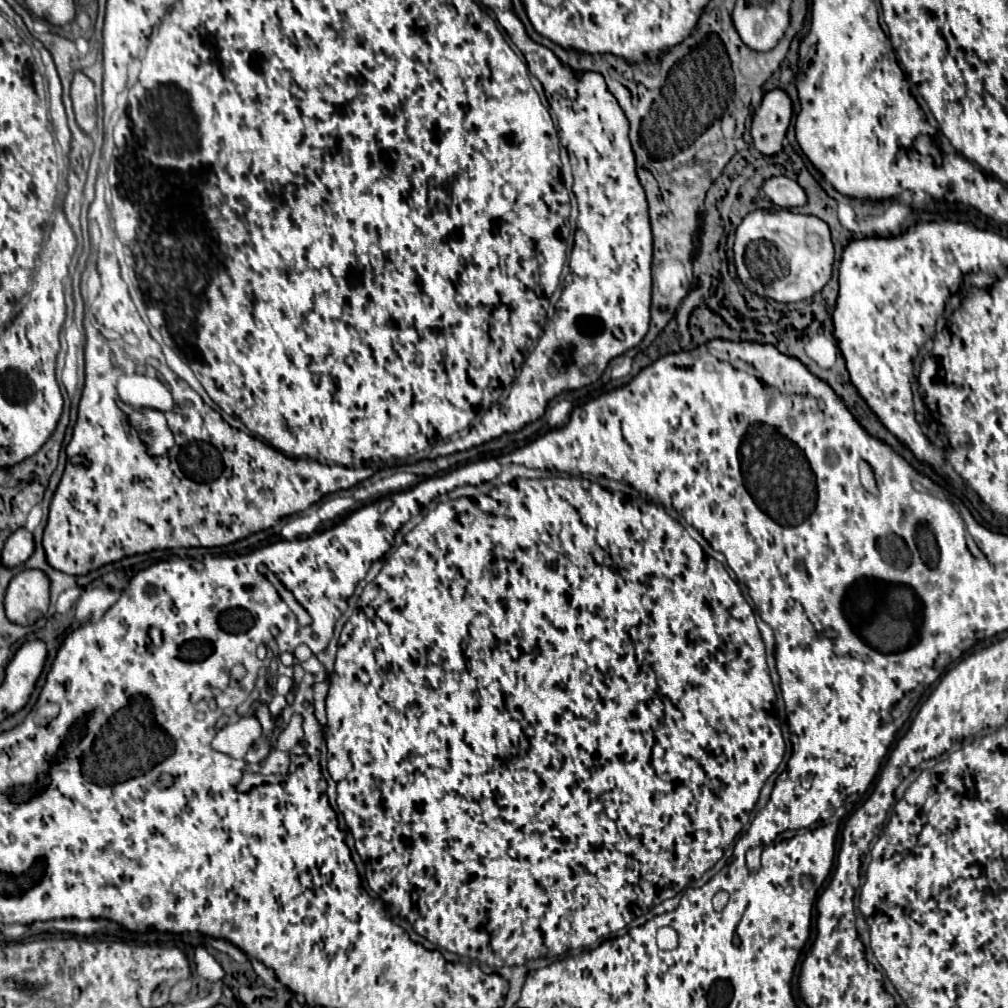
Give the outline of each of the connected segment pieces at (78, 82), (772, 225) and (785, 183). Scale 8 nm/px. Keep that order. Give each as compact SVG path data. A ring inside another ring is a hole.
M76 73L72 81L72 105L74 105L74 115L78 127L86 133L92 135L96 129L96 95L94 95L94 83L84 75Z
M752 211L736 229L734 261L740 281L756 295L780 303L802 301L818 293L832 277L834 245L828 225L814 217L780 211Z
M770 177L764 181L762 189L778 207L798 207L806 203L804 189L788 177Z

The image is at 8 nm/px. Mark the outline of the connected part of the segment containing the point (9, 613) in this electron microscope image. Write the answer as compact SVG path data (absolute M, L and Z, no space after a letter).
M40 569L20 571L8 585L6 617L18 625L32 625L46 615L50 605L50 581Z

